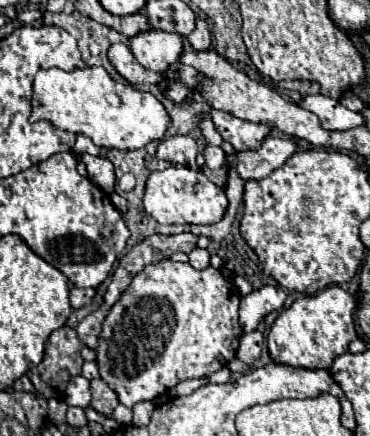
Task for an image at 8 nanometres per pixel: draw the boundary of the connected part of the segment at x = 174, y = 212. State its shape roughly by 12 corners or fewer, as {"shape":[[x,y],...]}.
{"shape":[[189,167],[153,171],[143,207],[163,225],[215,225],[225,189]]}

